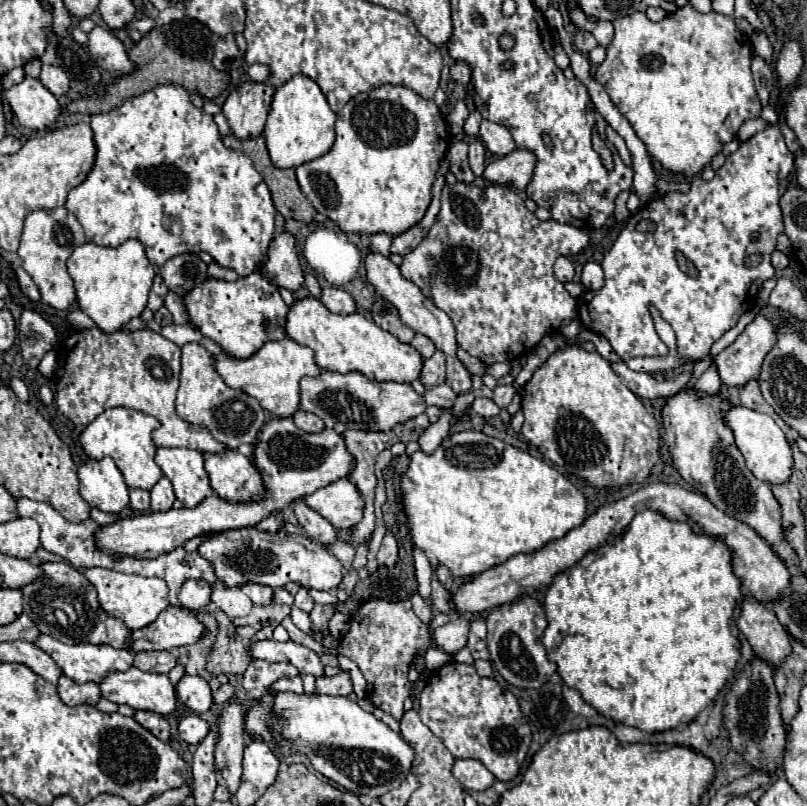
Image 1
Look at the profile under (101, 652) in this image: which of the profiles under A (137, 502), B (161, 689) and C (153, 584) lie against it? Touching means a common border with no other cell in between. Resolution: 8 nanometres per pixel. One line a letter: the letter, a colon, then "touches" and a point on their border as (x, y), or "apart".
A: apart
B: touches (114, 671)
C: apart

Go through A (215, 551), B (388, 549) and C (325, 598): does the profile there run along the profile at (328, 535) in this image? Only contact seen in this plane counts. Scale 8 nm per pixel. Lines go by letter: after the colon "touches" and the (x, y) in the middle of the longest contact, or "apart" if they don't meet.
A: touches (315, 540)
B: apart
C: apart

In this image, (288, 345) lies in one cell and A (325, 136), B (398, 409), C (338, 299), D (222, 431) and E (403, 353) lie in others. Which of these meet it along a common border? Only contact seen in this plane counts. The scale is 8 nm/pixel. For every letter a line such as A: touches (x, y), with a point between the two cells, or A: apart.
A: apart
B: touches (299, 386)
C: apart
D: touches (236, 388)
E: touches (308, 348)

